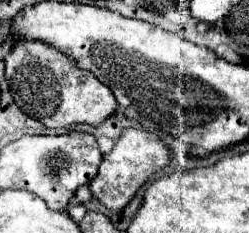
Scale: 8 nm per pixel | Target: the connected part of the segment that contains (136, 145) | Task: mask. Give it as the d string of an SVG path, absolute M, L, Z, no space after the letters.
M125 129L119 141L115 143L115 147L111 149L111 153L103 157L99 173L91 183L93 197L99 199L107 209L121 215L123 207L133 199L137 189L155 171L161 171L169 161L171 161L171 149L161 139L157 139L153 133L141 131L141 129Z

